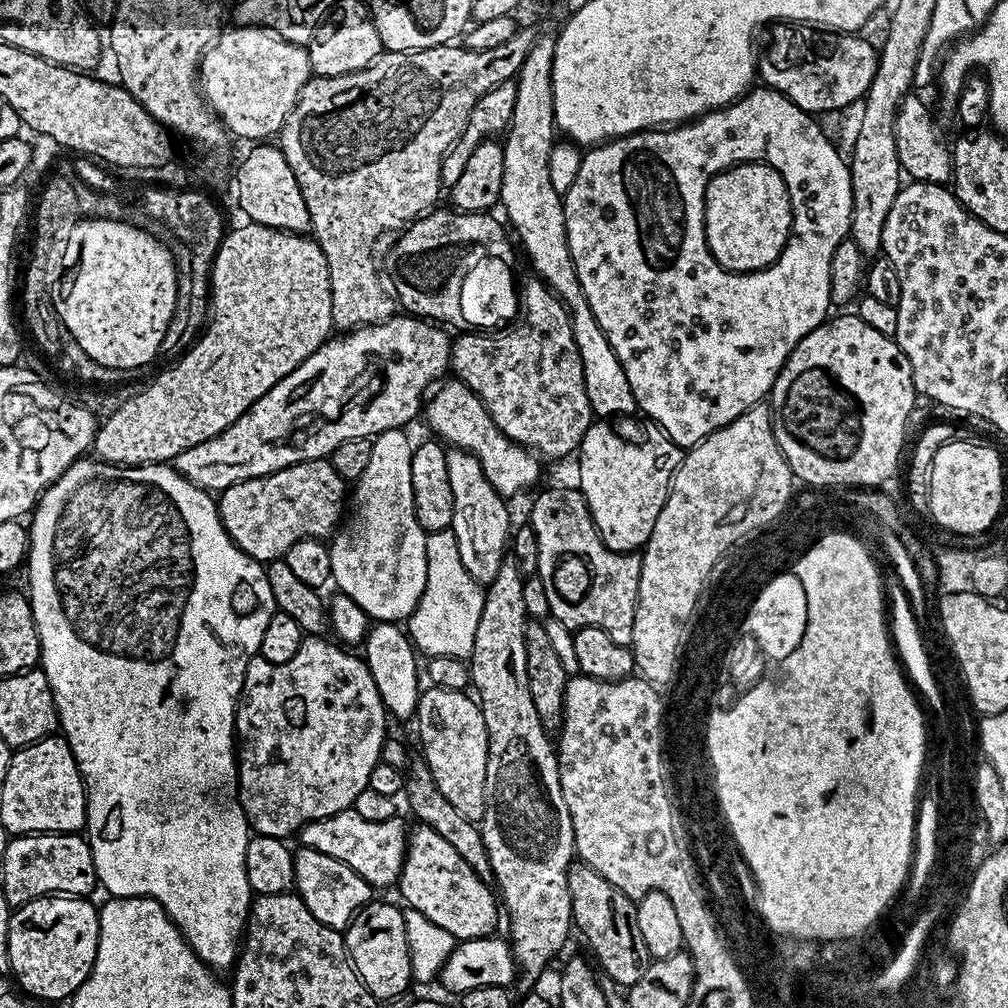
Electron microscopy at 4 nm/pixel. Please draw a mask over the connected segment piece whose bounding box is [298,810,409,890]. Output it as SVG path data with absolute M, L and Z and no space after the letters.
M351 810L327 816L321 820L310 822L298 833L299 843L305 848L322 850L322 854L330 854L330 858L338 858L338 862L346 862L350 870L354 870L373 889L388 888L400 879L404 868L404 855L408 852L409 829L404 828L400 818L386 822L366 822L362 814Z

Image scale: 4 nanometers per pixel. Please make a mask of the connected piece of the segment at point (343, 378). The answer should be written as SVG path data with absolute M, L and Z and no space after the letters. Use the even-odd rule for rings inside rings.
M396 314L381 324L368 324L364 328L354 328L343 334L333 335L318 350L314 350L314 354L310 354L306 362L299 364L269 392L262 394L262 398L258 398L252 408L226 430L222 430L222 434L206 442L198 442L198 446L190 446L190 450L182 450L182 454L178 454L174 461L176 471L205 492L219 494L243 480L269 476L272 472L301 464L304 460L331 457L342 442L375 438L380 432L403 429L419 412L421 415L422 405L430 389L445 379L444 371L449 371L453 341L450 336L448 340L443 331L447 332L435 323L425 322L408 314ZM375 400L376 412L368 412L368 407Z

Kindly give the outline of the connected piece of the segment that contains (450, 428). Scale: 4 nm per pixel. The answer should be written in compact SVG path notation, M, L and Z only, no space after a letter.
M463 382L455 383L445 383L440 386L445 388L437 387L436 397L434 392L431 399L427 401L428 424L437 432L433 433L445 445L460 448L464 452L469 452L474 458L478 458L488 481L501 496L511 498L515 492L530 487L540 476L541 461L521 444L506 438L506 434L502 434L502 430L494 426L484 403Z

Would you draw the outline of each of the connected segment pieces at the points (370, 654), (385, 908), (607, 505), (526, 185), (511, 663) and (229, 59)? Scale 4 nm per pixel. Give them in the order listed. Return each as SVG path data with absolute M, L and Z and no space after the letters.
M373 623L362 642L362 659L378 686L378 694L384 703L384 711L389 717L411 721L420 705L422 687L422 668L416 665L417 649L414 647L407 631L399 623Z
M374 898L356 912L355 918L348 923L342 935L344 945L348 948L348 957L360 981L381 1002L395 999L409 991L408 984L413 983L412 967L410 966L410 950L406 942L406 922L404 908L399 903L387 904L380 898Z
M593 422L586 430L578 449L578 457L584 463L584 477L578 481L580 493L588 504L588 513L600 531L604 544L615 552L636 552L648 543L654 530L654 522L658 514L662 514L662 506L666 502L672 476L680 465L682 450L676 443L667 438L659 438L653 444L635 444L624 436L619 436L608 422Z
M540 34L540 35L537 35L537 38L536 38L536 41L535 41L535 42L534 42L534 46L530 46L530 54L526 54L526 60L525 60L525 61L524 61L524 62L522 62L522 66L521 66L521 67L520 67L520 69L518 69L518 71L517 71L517 72L516 72L516 74L515 74L515 77L514 77L514 83L515 83L515 85L516 85L516 93L515 93L515 94L514 94L514 114L513 114L513 115L512 115L512 117L511 117L511 118L510 118L510 122L509 122L509 123L508 123L508 126L507 126L507 129L506 129L506 135L505 135L505 136L504 136L504 137L503 137L503 140L502 140L502 143L503 143L503 145L504 145L504 169L503 169L503 170L502 170L502 194L501 194L501 195L500 195L500 202L499 202L499 207L500 207L500 208L501 208L501 209L503 209L503 208L504 208L504 212L505 212L505 214L506 214L506 215L508 215L508 220L509 220L509 221L508 221L508 220L507 220L507 223L508 223L508 224L509 224L509 225L510 225L510 228L511 228L511 224L510 224L510 223L512 223L512 228L513 228L513 229L512 229L512 228L511 228L511 231L512 231L512 232L513 232L513 233L514 233L514 236L515 236L515 232L514 232L514 231L516 231L516 236L517 236L517 237L516 237L516 236L515 236L515 239L516 239L516 240L517 240L517 241L518 241L518 244L519 244L519 240L518 240L518 239L520 239L520 244L521 244L521 245L520 245L520 244L519 244L519 247L520 247L520 248L521 248L521 249L522 249L522 252L523 252L523 248L522 248L522 247L524 247L524 252L525 252L525 254L526 254L526 255L528 255L528 260L529 260L529 262L530 262L530 263L532 263L532 268L533 268L533 270L534 270L534 271L536 271L536 272L533 272L533 273L535 273L535 275L536 275L536 276L537 276L537 277L539 277L539 279L541 279L541 280L543 280L543 281L544 281L544 283L545 283L545 284L547 284L547 285L548 285L548 287L549 287L549 288L551 288L551 289L552 289L552 291L553 291L553 292L555 292L555 293L556 293L556 295L557 295L557 296L559 296L559 297L560 297L560 300L561 300L561 301L562 301L562 302L563 302L563 303L564 303L564 304L565 304L565 305L566 305L566 306L567 306L567 308L568 308L568 313L569 313L569 314L570 314L570 318L571 318L571 319L572 319L572 329L573 329L573 330L574 330L574 342L575 342L575 343L576 343L576 345L577 345L577 346L578 346L578 358L582 358L582 378L583 378L583 379L584 379L584 385L585 385L585 386L586 386L586 398L590 398L590 406L591 406L591 407L592 407L592 411L593 411L593 413L595 413L595 415L596 415L596 416L597 416L597 417L600 417L600 418L612 418L612 417L608 417L608 416L628 416L628 415L630 415L630 414L631 414L631 412L633 412L633 413L635 413L635 412L636 412L636 411L637 411L637 407L636 407L636 399L635 399L635 398L634 398L634 390L630 390L630 382L626 382L626 370L622 370L622 362L618 362L618 354L614 354L614 346L610 346L610 342L609 342L609 341L608 341L608 339L607 339L607 338L606 338L606 334L605 334L605 333L604 333L604 331L603 331L603 330L602 330L602 326L598 326L598 318L594 318L594 310L590 310L590 302L589 302L589 301L588 301L588 299L587 299L587 298L586 298L586 294L585 294L585 293L584 293L584 291L583 291L583 290L582 290L582 286L581 286L581 285L580 285L580 283L579 283L579 282L578 282L578 274L577 274L577 273L576 273L576 267L575 267L575 266L574 266L574 262L573 262L573 261L572 261L572 255L571 255L571 254L570 254L570 246L569 246L569 245L568 245L568 231L567 231L567 230L566 230L566 218L565 218L565 217L564 217L564 202L563 202L563 199L562 199L562 194L561 194L561 192L559 192L559 191L558 191L558 190L554 190L554 182L553 182L553 181L552 181L552 175L551 175L551 174L550 174L550 158L551 158L551 157L552 157L552 145L553 145L553 143L554 143L554 141L555 141L555 140L556 140L556 139L557 139L557 136L558 136L558 129L557 129L557 127L556 127L556 115L555 115L555 114L554 114L554 86L553 86L553 85L552 85L552 67L553 67L553 66L554 66L554 50L555 50L555 49L556 49L556 36L555 36L555 35L552 35L552 34L550 34L550 36L544 36L544 34Z
M505 558L498 574L486 586L482 618L478 618L478 630L474 630L470 667L471 687L476 688L475 695L488 735L484 818L479 821L478 827L489 856L492 879L498 889L503 911L504 908L508 911L508 924L512 927L512 954L516 958L519 972L518 984L528 990L547 970L548 963L563 950L568 940L568 931L571 933L574 928L568 869L574 863L576 843L570 810L566 810L566 798L562 798L560 763L556 761L556 750L553 741L548 741L551 740L550 734L542 726L538 710L534 710L534 698L530 698L530 682L526 682L526 626L530 617L526 601L522 598L525 579L515 559Z
M232 26L229 32L228 29L221 31L212 47L205 50L200 60L200 93L233 137L241 136L244 140L252 140L248 142L267 141L279 133L290 110L294 110L302 94L302 86L306 86L306 82L314 75L314 60L310 52L308 56L308 51L305 45L286 42L278 33L271 32L268 28Z

